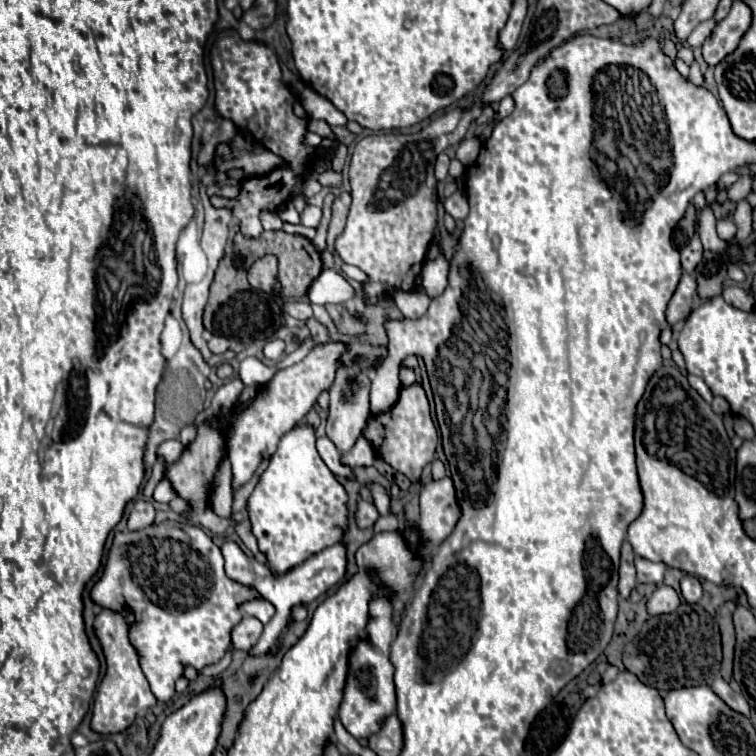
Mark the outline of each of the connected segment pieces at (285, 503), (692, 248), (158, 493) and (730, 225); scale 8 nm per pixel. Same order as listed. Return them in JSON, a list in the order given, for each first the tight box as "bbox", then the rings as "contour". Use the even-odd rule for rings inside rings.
[{"bbox":[248,428,346,574],"contour":[[[312,428],[286,432],[266,468],[266,478],[260,476],[260,482],[248,498],[252,532],[258,538],[260,550],[268,556],[268,566],[276,574],[340,542],[342,528],[346,526],[346,492],[326,464],[322,464],[314,440]]]},{"bbox":[680,234,703,273],"contour":[[[694,234],[690,244],[680,252],[681,266],[684,272],[691,273],[698,267],[698,262],[703,258],[702,244],[700,244],[700,236]]]},{"bbox":[154,480,176,504],"contour":[[[162,480],[162,482],[156,486],[156,490],[154,490],[154,500],[156,500],[156,502],[164,502],[164,504],[168,504],[172,498],[176,498],[174,488],[170,486],[168,480]]]},{"bbox":[716,220,736,242],"contour":[[[718,220],[716,226],[718,226],[718,234],[720,234],[720,238],[724,238],[726,242],[732,240],[732,238],[736,236],[736,224],[734,224],[732,220]]]}]

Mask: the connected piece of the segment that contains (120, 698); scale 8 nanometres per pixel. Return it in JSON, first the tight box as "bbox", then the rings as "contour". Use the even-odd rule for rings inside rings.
{"bbox":[92,606,156,734],"contour":[[[126,606],[120,610],[104,608],[104,610],[100,610],[100,614],[94,620],[94,630],[104,648],[106,666],[108,666],[106,676],[102,678],[102,682],[98,686],[98,692],[94,698],[94,708],[92,708],[92,730],[100,732],[100,734],[124,732],[134,722],[138,712],[152,708],[156,704],[156,698],[150,692],[148,680],[142,672],[140,656],[128,638],[128,632],[134,622],[136,622],[136,616]]]}

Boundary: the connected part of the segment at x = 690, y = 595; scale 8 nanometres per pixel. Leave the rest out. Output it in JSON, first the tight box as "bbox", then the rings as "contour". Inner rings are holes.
{"bbox":[680,576,702,604],"contour":[[[686,576],[686,578],[682,578],[680,586],[682,586],[682,596],[688,604],[696,604],[702,598],[702,586],[700,586],[698,578]]]}

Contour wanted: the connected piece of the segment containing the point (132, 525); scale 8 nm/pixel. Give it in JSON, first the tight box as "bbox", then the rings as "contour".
{"bbox":[128,500,154,532],"contour":[[[138,500],[128,516],[128,528],[134,532],[134,530],[142,530],[142,528],[148,528],[152,522],[154,522],[154,506],[146,500]]]}

